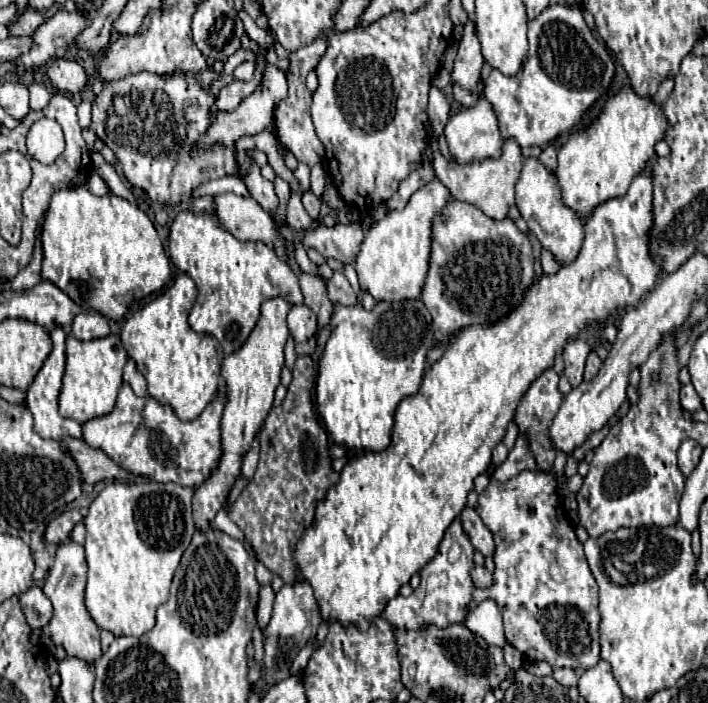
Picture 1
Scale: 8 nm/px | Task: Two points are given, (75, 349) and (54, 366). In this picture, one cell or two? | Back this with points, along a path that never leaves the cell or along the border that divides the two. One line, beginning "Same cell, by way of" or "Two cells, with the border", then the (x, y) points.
Two cells, with the border (68, 332), (65, 339), (65, 372), (59, 395), (59, 411), (62, 416), (72, 418), (72, 420), (76, 420), (81, 425)

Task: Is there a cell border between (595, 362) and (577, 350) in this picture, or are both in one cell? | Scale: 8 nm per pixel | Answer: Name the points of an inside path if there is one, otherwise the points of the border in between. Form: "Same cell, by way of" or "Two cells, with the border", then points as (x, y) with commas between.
Two cells, with the border (583, 381), (585, 363), (587, 357), (589, 356), (589, 353), (592, 351)

